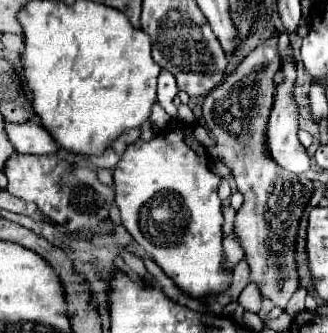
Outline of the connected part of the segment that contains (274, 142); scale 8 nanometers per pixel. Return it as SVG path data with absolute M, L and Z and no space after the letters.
M282 58L282 74L284 74L284 80L276 88L274 108L272 108L270 122L268 122L268 146L270 146L268 150L270 150L272 158L284 170L288 170L292 174L304 174L310 168L312 158L310 158L308 150L298 140L298 104L296 104L296 98L294 98L294 82L296 82L296 62L294 62L294 58Z

